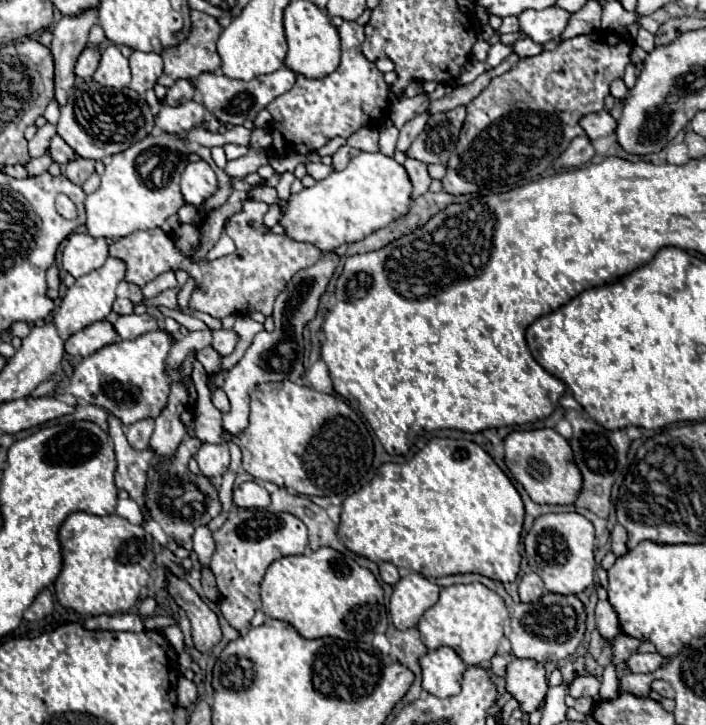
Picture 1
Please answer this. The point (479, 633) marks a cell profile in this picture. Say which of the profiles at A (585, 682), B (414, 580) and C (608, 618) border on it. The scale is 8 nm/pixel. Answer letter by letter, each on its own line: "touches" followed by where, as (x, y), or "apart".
A: apart
B: touches (428, 607)
C: apart

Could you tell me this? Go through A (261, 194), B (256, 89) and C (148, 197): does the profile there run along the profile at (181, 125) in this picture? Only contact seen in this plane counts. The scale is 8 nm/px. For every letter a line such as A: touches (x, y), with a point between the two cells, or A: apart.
A: apart
B: touches (204, 107)
C: touches (174, 132)

